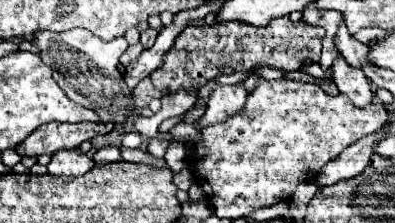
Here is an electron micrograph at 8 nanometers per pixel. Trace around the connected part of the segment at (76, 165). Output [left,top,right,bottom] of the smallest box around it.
[48,149,94,177]

